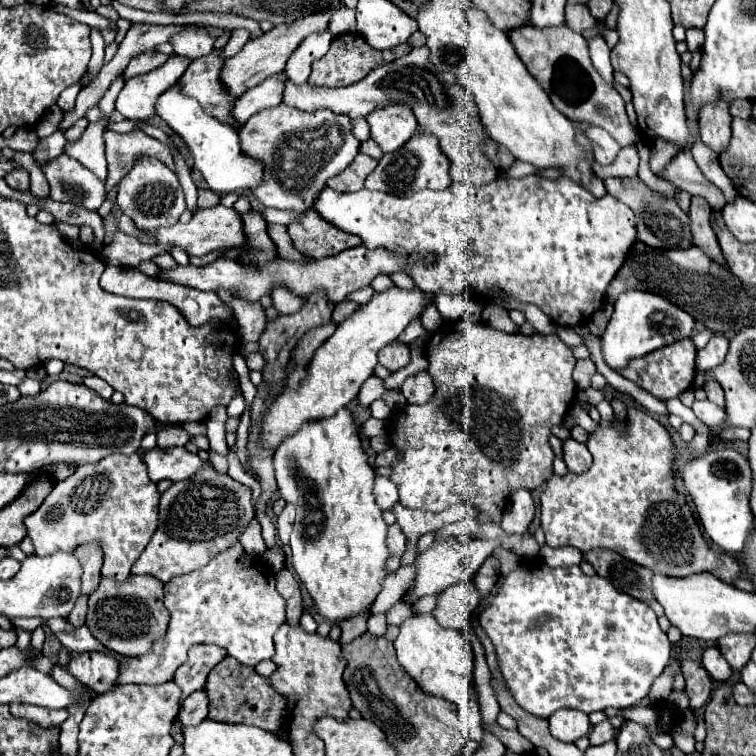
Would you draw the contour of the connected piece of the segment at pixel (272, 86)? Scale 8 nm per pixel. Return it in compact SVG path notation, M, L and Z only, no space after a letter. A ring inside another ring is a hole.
M277 73L269 79L265 79L261 85L249 89L245 95L241 95L231 111L231 117L235 119L235 125L243 127L251 115L275 107L281 103L281 93L283 93L283 81L285 73Z

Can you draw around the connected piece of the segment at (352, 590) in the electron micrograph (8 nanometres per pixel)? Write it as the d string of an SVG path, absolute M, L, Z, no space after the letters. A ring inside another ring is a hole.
M341 409L337 415L323 421L305 423L277 449L273 467L281 497L297 507L297 517L289 541L291 567L313 597L317 615L331 623L341 623L345 619L361 615L373 605L377 593L381 591L383 579L389 575L385 571L389 549L385 543L387 523L383 521L381 509L375 503L373 495L375 475L361 447L357 425L353 423L349 409Z

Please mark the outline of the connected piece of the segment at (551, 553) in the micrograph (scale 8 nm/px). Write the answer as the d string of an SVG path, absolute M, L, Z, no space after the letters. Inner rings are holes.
M543 547L541 549L541 557L545 559L545 563L549 567L565 567L565 565L579 565L583 561L583 553L579 553L573 547L561 547L561 549L553 549L553 547Z

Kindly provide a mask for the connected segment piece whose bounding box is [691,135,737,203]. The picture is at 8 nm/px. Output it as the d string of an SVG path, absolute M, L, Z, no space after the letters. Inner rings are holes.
M697 135L693 137L691 153L693 153L693 159L695 159L695 163L699 165L699 169L707 175L707 179L709 179L713 185L721 187L721 191L725 191L725 201L727 201L727 203L733 203L735 197L737 197L737 191L735 191L733 183L731 183L729 177L723 173L717 155L715 155L711 149L707 149Z

